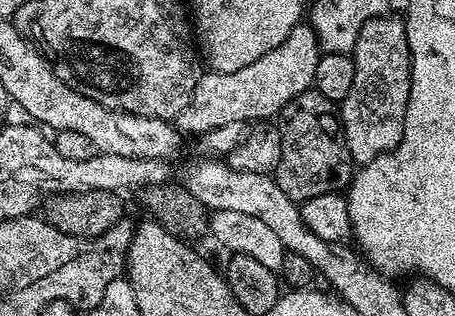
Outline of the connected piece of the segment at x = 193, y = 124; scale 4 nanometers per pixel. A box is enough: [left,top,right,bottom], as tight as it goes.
[176,25,319,137]

